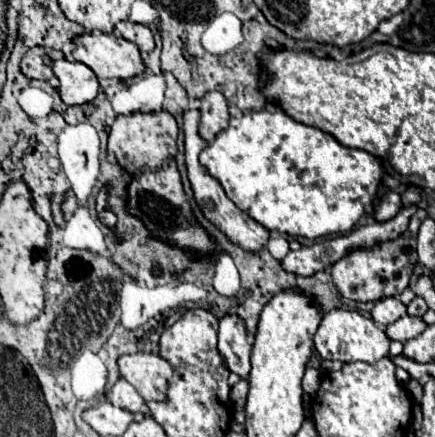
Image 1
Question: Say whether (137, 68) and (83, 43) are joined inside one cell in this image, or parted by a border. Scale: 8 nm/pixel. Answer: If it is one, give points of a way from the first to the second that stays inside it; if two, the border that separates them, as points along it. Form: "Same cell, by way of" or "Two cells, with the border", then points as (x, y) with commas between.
Same cell, by way of (110, 59)

